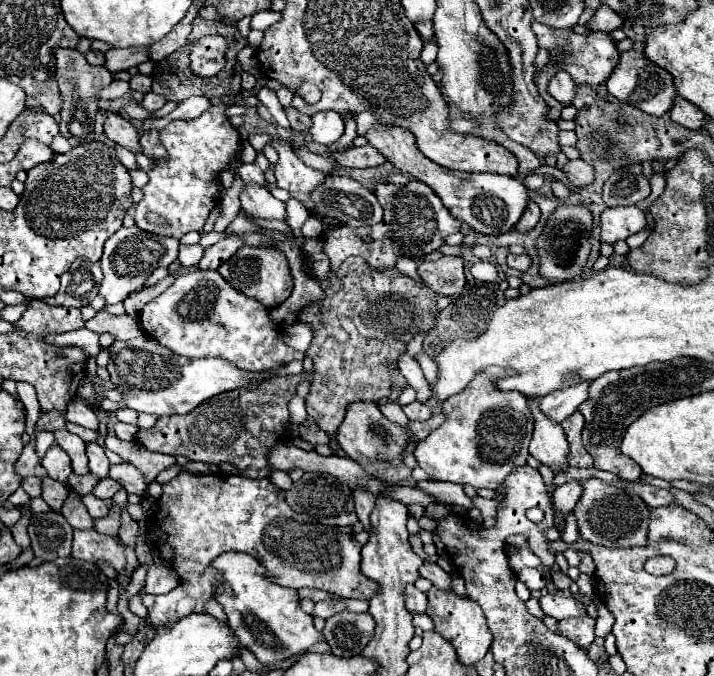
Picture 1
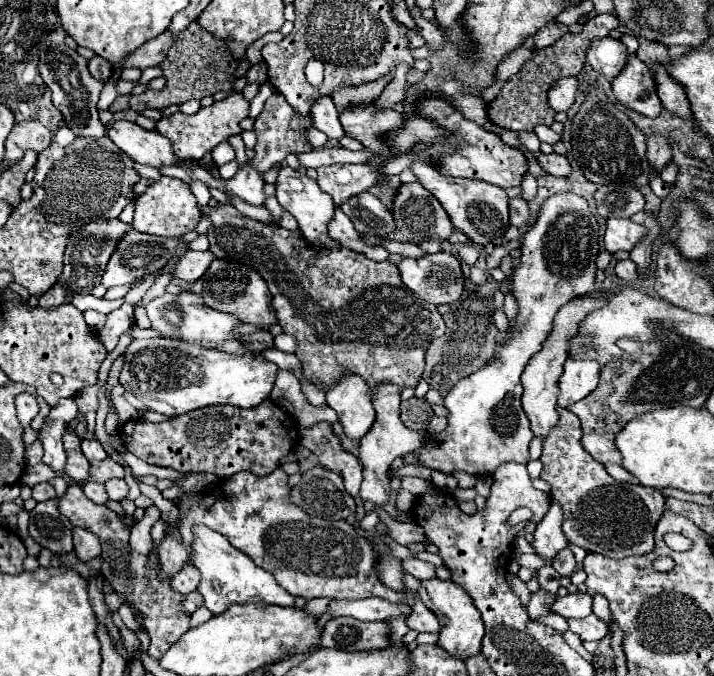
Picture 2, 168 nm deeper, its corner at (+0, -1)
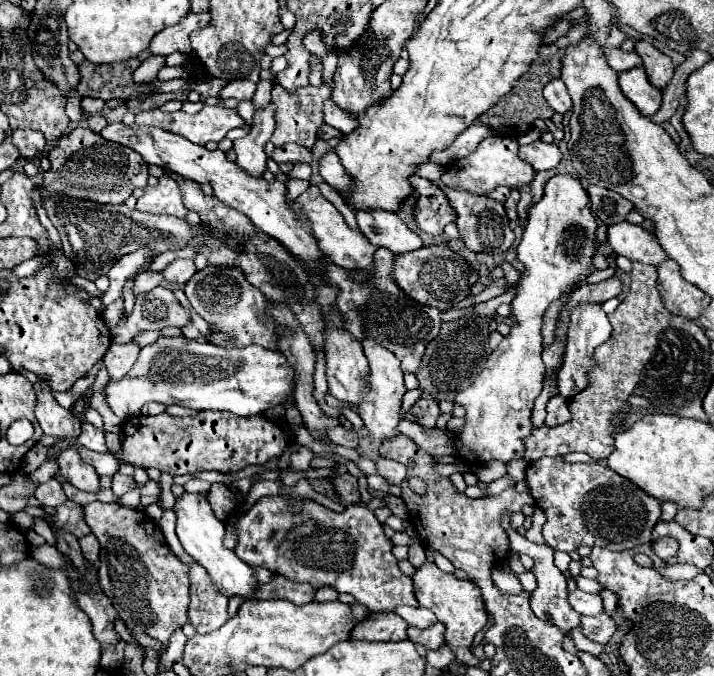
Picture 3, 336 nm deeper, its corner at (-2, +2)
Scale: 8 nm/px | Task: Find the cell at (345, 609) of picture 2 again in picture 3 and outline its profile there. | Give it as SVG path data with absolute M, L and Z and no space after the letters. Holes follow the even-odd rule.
M402 605L400 609L396 609L396 613L408 623L408 625L414 625L418 629L426 629L428 625L434 625L438 619L436 615L430 611L430 609L424 609L424 607L406 607Z

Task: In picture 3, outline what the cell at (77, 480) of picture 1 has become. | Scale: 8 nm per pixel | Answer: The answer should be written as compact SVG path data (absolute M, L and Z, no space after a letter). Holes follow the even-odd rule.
M78 447L78 455L84 463L92 465L96 469L98 475L116 475L118 473L118 459L112 455L112 453L96 453L96 451L90 451L90 449L84 449L84 447Z

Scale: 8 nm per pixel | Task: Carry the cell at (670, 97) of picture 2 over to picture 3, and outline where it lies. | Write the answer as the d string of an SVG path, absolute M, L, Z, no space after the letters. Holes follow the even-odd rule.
M636 41L634 53L642 59L648 79L650 79L658 89L664 89L664 85L668 85L668 81L670 81L672 75L674 75L674 65L672 65L670 57L664 55L664 53L660 53L654 45L650 45L650 43L646 43L646 41Z

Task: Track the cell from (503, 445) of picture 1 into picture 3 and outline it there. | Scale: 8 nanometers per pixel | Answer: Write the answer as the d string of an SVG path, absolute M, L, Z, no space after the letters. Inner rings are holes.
M558 173L554 175L546 187L542 199L532 205L528 213L528 225L524 227L524 237L518 245L518 259L526 265L526 271L522 273L518 281L518 295L512 301L512 315L516 317L516 325L510 329L510 335L504 337L500 347L488 357L488 363L484 371L478 375L478 379L456 395L456 403L460 403L466 409L466 427L456 439L456 451L460 453L460 459L466 463L488 463L492 459L498 459L502 463L508 463L512 459L522 459L524 455L524 437L532 431L532 405L538 393L542 391L544 383L544 363L542 363L542 315L546 307L562 297L574 283L586 281L586 277L592 273L592 255L594 255L594 243L596 243L596 221L590 211L590 199L582 183L572 177L570 173Z

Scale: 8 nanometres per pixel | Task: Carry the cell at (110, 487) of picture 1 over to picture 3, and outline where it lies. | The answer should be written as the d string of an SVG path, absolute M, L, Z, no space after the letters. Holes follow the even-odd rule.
M114 475L114 481L112 481L112 491L118 495L118 497L122 497L126 491L132 491L136 487L136 481L134 481L134 477L130 477L130 475Z

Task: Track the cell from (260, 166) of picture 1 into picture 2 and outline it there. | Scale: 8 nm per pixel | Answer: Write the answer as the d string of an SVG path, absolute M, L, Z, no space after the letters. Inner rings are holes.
M274 92L266 104L264 104L264 110L262 114L256 118L256 124L254 124L254 132L258 136L258 142L254 146L254 160L250 162L250 166L264 174L268 172L274 164L280 164L284 162L286 154L302 154L302 152L310 152L312 146L308 144L308 140L302 136L302 130L304 128L310 128L312 126L312 120L306 118L302 120L302 116L296 116L296 112L290 108L290 104L284 100L284 96L280 92Z

